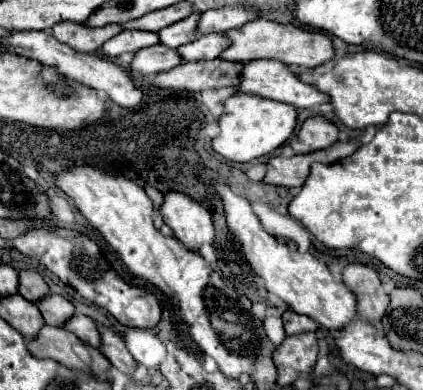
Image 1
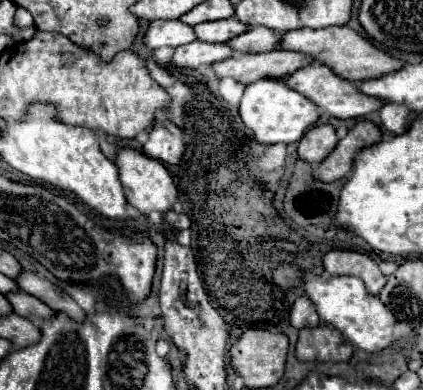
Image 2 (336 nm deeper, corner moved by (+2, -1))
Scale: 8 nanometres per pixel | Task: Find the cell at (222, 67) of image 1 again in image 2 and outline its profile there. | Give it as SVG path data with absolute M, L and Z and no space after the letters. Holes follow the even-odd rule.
M274 50L266 54L240 54L222 62L216 62L212 68L218 78L234 78L242 84L252 84L262 78L288 78L296 70L312 64L314 58L302 52Z

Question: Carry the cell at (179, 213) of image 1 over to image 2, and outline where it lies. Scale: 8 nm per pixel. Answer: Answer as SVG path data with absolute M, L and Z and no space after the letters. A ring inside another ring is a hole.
M120 148L114 156L114 164L118 168L120 182L122 182L128 204L138 208L142 214L150 214L152 210L158 210L164 214L172 208L178 192L176 192L176 186L172 182L172 176L168 174L168 170L158 160L148 158L146 154L138 152L134 148Z

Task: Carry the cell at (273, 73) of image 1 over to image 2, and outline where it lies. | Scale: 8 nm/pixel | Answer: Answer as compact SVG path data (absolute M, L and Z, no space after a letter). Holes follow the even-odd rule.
M314 62L310 66L304 66L302 70L298 70L298 74L290 76L284 80L290 88L294 88L296 92L300 92L302 96L310 98L316 106L320 106L322 110L326 110L328 114L336 116L336 118L342 118L342 120L348 120L348 118L360 118L360 116L366 116L378 108L384 106L384 100L380 98L372 98L372 96L366 96L354 82L350 80L344 80L340 78L338 74L334 74L326 64L320 64L320 62Z

